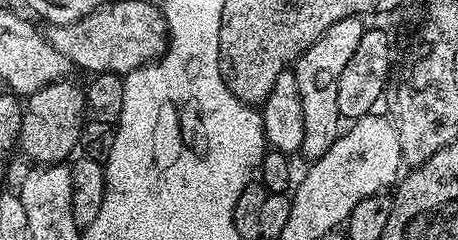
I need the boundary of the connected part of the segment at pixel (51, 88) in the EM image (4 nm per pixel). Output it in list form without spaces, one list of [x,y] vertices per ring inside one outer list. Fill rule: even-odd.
[[[73,81],[52,83],[24,100],[21,112],[21,130],[19,132],[19,147],[25,150],[25,155],[33,165],[61,165],[78,150],[81,142],[81,130],[85,124],[85,92]]]

